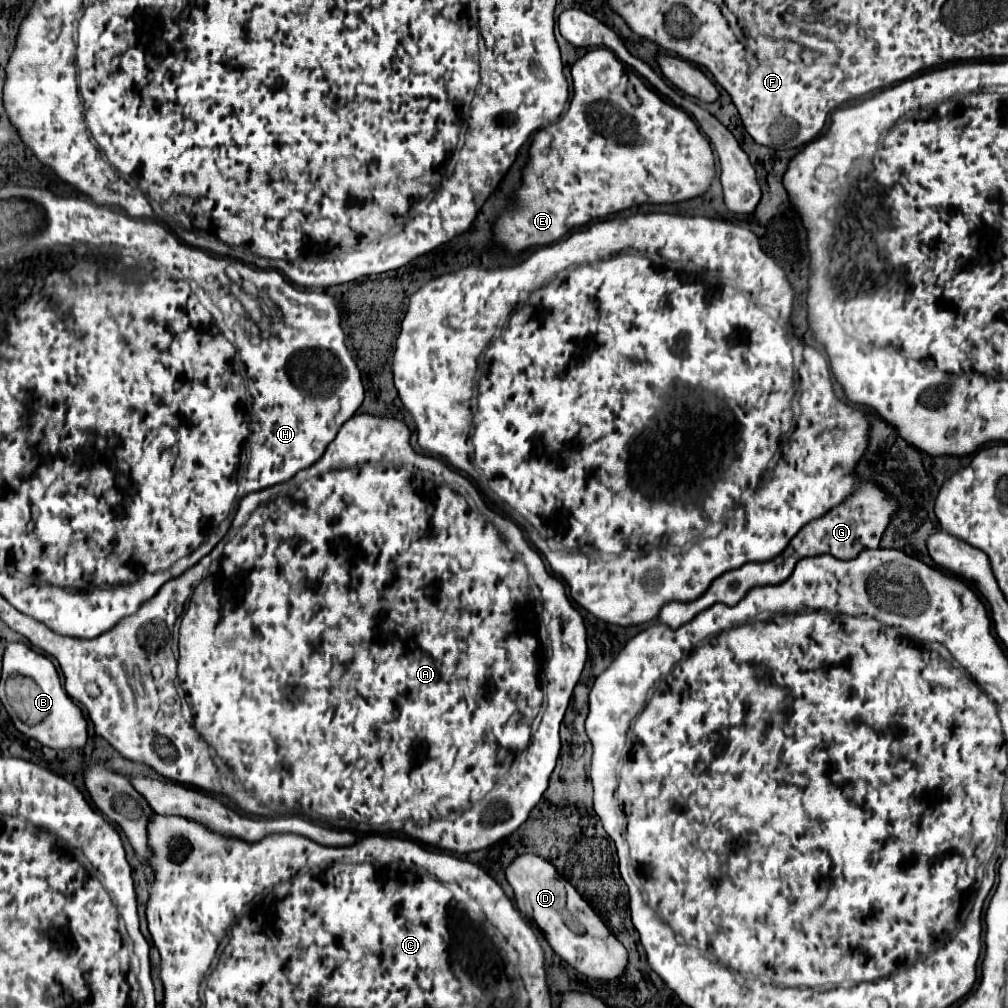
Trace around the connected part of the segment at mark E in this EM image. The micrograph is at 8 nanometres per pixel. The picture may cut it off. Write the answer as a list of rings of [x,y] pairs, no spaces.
[[[593,49],[589,53],[585,53],[579,61],[575,61],[575,65],[571,67],[571,77],[573,77],[573,97],[569,103],[569,109],[555,121],[545,125],[543,129],[539,129],[532,139],[529,149],[529,163],[523,169],[521,189],[517,191],[517,205],[513,209],[507,209],[497,225],[495,225],[495,241],[501,243],[509,253],[517,255],[519,251],[531,247],[531,245],[547,245],[553,243],[557,239],[561,239],[569,229],[573,227],[581,227],[593,219],[617,213],[617,211],[625,211],[633,205],[641,205],[641,203],[677,203],[677,201],[685,201],[685,199],[693,199],[701,193],[707,191],[713,175],[715,175],[715,165],[713,165],[713,151],[709,141],[699,133],[699,127],[695,125],[695,121],[683,111],[675,111],[675,105],[663,101],[655,91],[651,91],[643,79],[639,75],[635,75],[631,69],[627,69],[611,51],[607,49]]]

